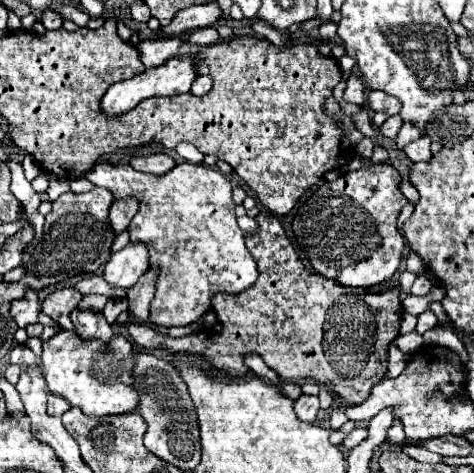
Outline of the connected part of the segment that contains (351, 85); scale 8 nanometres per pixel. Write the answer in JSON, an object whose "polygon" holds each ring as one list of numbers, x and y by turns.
{"polygon":[[351,74,351,76,347,78,347,88,345,88,345,92,343,92,343,98,345,98,345,102,353,102,353,104,359,104,359,106,365,102,363,82,361,82,355,74]]}

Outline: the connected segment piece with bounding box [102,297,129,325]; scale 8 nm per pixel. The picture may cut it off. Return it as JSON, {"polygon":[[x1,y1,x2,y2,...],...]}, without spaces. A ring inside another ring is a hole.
{"polygon":[[110,298,107,302,105,308,103,309,102,313,107,319,109,324,113,324,116,322,118,316,122,311,127,311,129,307,129,303,127,302,127,298]]}

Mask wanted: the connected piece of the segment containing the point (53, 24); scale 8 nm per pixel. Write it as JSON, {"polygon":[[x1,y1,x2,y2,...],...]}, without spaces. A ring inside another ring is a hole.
{"polygon":[[47,10,47,12,43,14,41,22,43,22,43,26,45,26,47,30,59,30,59,28,63,26,63,18,61,18,57,12,51,12,51,10]]}

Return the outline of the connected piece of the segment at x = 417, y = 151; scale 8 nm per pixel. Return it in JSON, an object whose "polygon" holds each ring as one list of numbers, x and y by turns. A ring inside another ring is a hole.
{"polygon":[[421,136,419,140,411,142,405,150,407,158,411,162,429,162,431,160,431,138,429,136]]}

